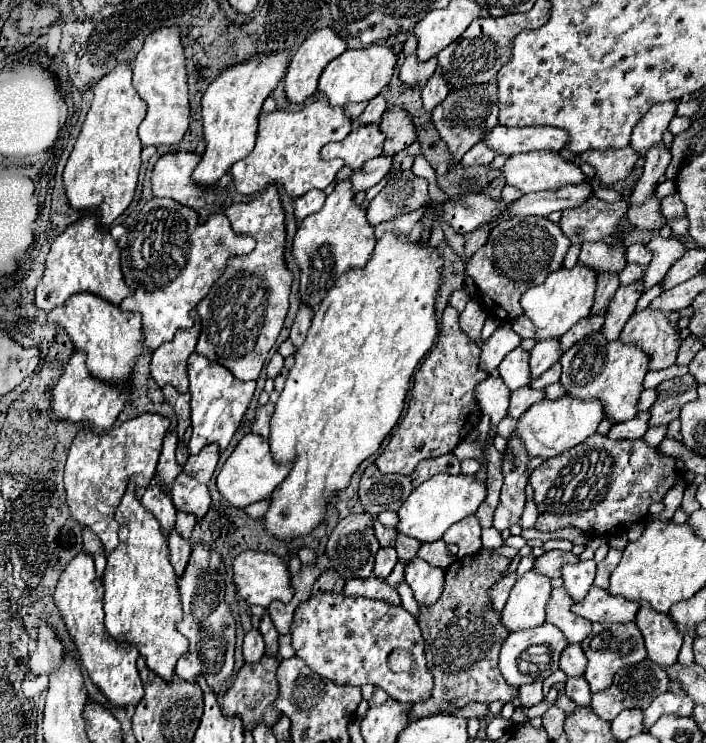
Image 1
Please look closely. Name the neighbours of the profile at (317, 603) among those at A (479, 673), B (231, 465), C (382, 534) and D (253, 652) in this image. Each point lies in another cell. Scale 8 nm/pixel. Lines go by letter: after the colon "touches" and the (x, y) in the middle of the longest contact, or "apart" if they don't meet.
A: touches (426, 660)
B: apart
C: apart
D: apart

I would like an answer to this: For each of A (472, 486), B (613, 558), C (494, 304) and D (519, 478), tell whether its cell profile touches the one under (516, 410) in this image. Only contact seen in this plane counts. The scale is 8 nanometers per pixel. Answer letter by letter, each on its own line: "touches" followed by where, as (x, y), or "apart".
A: apart
B: apart
C: apart
D: apart

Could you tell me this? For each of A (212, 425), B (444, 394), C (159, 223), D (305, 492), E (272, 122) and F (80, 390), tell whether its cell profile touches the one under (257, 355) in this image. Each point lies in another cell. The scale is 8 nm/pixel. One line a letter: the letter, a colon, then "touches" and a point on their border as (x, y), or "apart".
A: touches (224, 367)
B: apart
C: touches (230, 257)
D: apart
E: touches (267, 187)
F: apart

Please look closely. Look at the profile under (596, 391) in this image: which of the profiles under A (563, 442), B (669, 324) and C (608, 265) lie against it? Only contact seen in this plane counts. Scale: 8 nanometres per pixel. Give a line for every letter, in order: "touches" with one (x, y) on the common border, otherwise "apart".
A: touches (589, 400)
B: touches (639, 349)
C: apart

